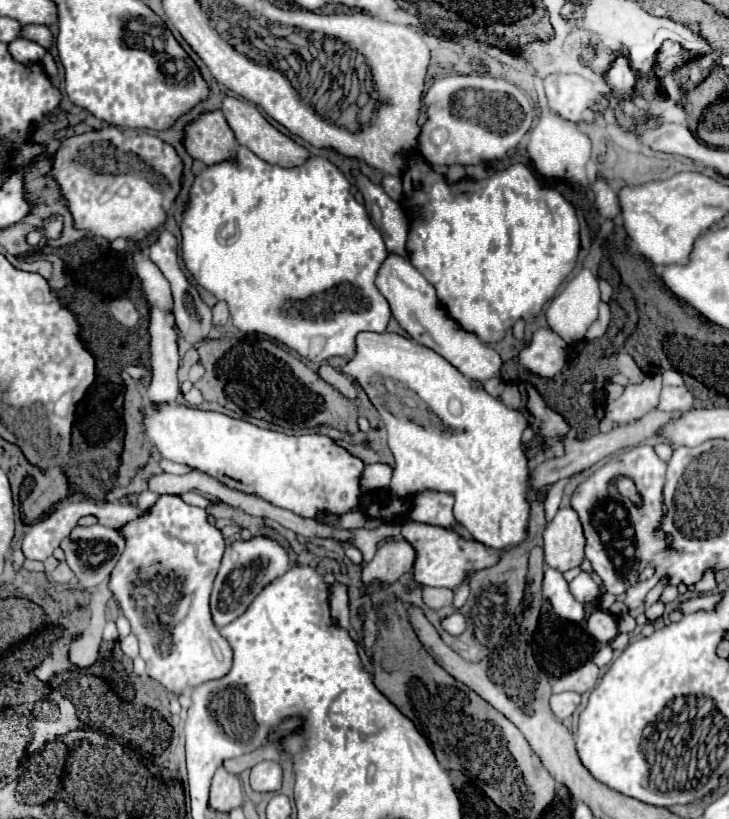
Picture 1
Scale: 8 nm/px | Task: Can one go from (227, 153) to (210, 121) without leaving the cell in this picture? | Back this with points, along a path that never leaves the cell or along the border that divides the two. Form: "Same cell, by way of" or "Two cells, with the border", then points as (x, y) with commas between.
Same cell, by way of (214, 139)

